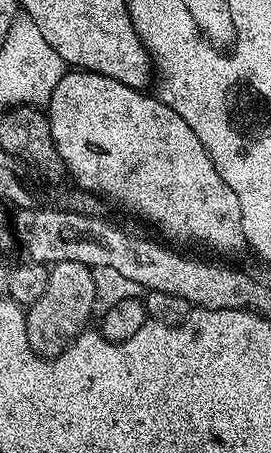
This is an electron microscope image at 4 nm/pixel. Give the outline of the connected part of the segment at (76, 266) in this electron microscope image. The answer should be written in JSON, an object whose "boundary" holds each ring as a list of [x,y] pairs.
{"boundary":[[[63,261],[49,267],[47,289],[43,297],[35,301],[35,305],[27,308],[25,324],[27,325],[27,341],[34,355],[45,359],[54,359],[73,344],[73,340],[90,326],[89,318],[94,318],[95,277],[94,268],[83,265],[79,261]]]}

